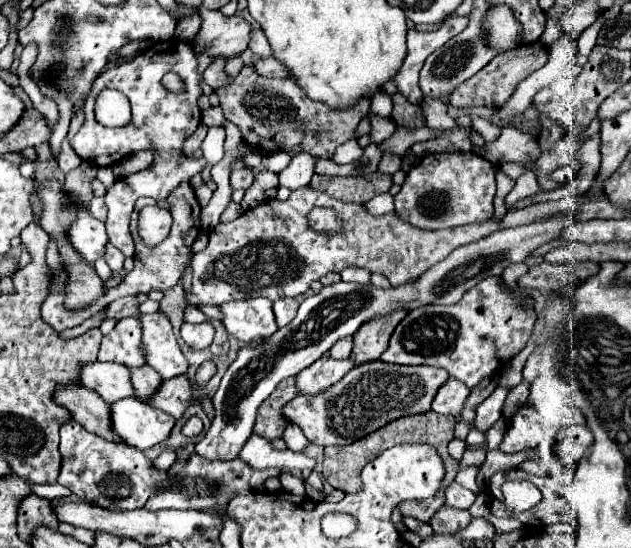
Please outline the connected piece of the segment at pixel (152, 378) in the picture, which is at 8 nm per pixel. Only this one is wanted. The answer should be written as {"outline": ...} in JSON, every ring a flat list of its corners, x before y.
{"outline":[[142,365,140,369,130,369,130,377,134,383,136,395,140,399,150,397,158,389,158,385,162,383,162,377,150,365]]}

